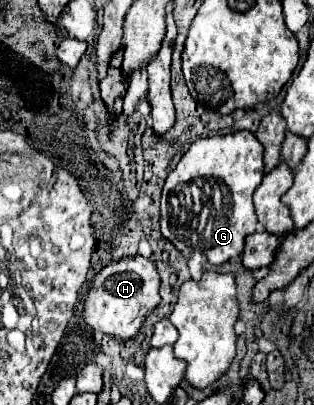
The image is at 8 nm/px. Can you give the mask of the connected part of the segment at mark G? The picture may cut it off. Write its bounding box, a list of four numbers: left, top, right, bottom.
[160,130,264,264]

